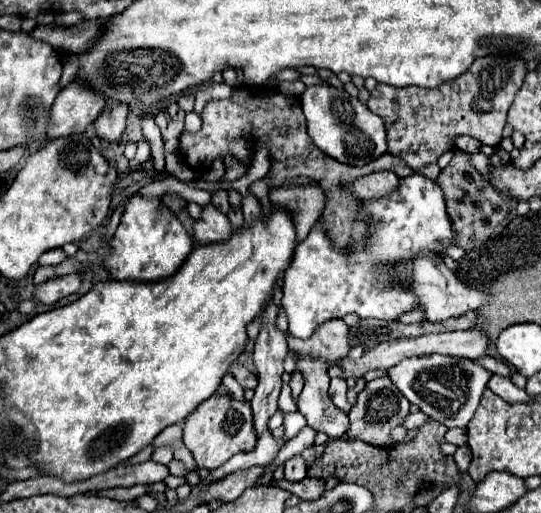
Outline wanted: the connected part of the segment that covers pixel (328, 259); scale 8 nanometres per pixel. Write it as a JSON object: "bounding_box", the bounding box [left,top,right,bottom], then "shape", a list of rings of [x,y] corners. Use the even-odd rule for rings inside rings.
{"bounding_box":[282,174,450,338],"shape":[[[412,174],[400,180],[398,190],[380,200],[366,200],[360,204],[362,212],[372,216],[370,236],[354,250],[354,254],[342,254],[330,244],[322,224],[318,222],[308,238],[294,250],[292,262],[284,272],[284,296],[282,308],[288,314],[288,332],[296,338],[308,338],[314,328],[332,318],[344,318],[346,314],[358,314],[360,318],[396,320],[402,312],[410,312],[416,306],[416,296],[408,290],[394,286],[394,280],[386,268],[396,262],[412,260],[422,250],[440,250],[450,240],[450,220],[446,220],[446,206],[442,190],[436,180],[422,174]]]}

